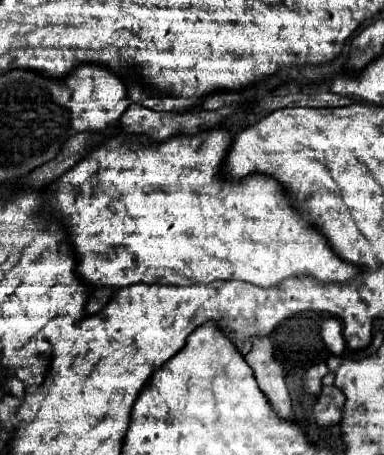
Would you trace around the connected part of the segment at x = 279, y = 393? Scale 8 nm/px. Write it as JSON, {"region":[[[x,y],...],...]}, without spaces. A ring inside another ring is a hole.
{"region":[[[269,337],[253,339],[253,349],[245,359],[255,373],[259,389],[269,399],[277,417],[285,421],[293,421],[295,413],[293,413],[291,395],[285,385],[285,371],[273,357],[273,345]]]}

